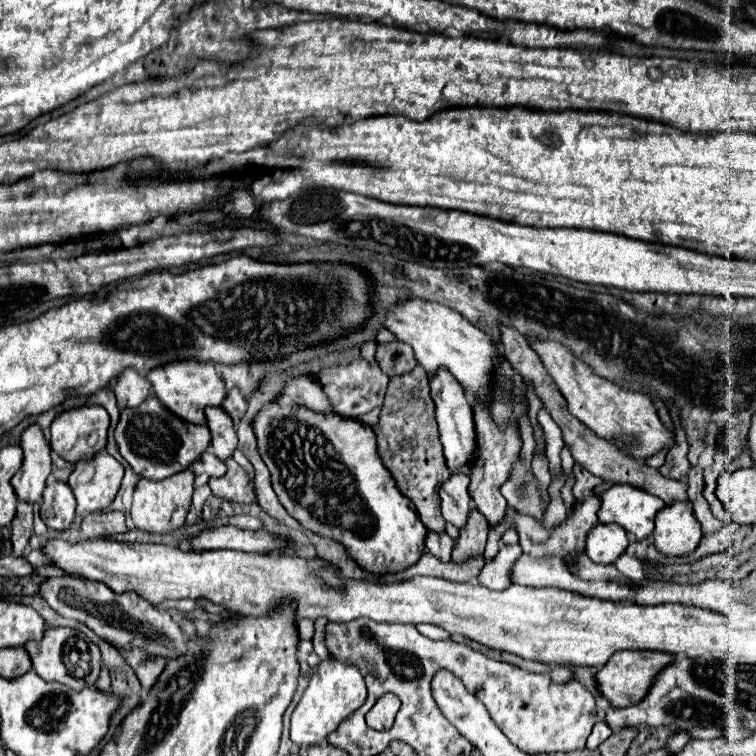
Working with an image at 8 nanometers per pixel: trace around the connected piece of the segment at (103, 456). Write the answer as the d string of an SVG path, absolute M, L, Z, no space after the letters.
M107 450L79 460L67 480L77 498L77 516L109 508L121 486L121 478L123 466Z

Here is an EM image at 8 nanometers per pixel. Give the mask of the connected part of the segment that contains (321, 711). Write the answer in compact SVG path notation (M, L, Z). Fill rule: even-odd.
M329 658L323 660L307 690L303 692L297 708L293 710L291 716L291 740L303 748L307 746L315 746L315 744L323 744L327 734L333 732L341 720L345 720L355 708L363 706L367 698L367 688L365 688L365 680L363 674L359 672L359 668L351 662L341 662L337 658Z

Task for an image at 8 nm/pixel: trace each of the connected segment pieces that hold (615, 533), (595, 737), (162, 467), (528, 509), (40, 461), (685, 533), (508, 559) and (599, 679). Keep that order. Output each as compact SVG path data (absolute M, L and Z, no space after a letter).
M595 524L587 534L587 554L597 564L613 564L627 548L627 534L617 524Z
M597 722L597 724L593 726L593 732L591 732L589 740L587 740L587 748L589 748L589 750L597 748L597 746L599 746L601 742L605 742L609 736L611 736L611 728L609 728L605 722Z
M149 396L137 408L121 408L119 424L115 428L115 440L121 456L129 462L137 476L149 480L163 480L185 470L203 450L211 444L207 424L187 424L179 416L167 412L157 396Z
M521 456L515 460L507 482L501 486L501 494L507 500L509 508L513 508L519 514L533 516L537 522L543 522L547 504L543 502L537 490L535 474L529 470L527 464L523 464Z
M31 424L21 434L21 448L23 448L23 466L13 476L11 484L19 500L27 500L35 504L35 502L41 502L45 480L51 474L49 440L43 436L37 424Z
M673 502L661 508L655 516L655 546L665 556L687 556L701 540L701 524L685 502Z
M511 544L511 546L501 546L499 554L487 562L479 574L479 582L487 588L507 588L511 584L509 574L511 574L511 566L513 562L521 556L521 546L519 544Z
M615 652L615 656L611 656L611 660L603 668L599 668L599 672L595 674L595 682L601 696L609 700L611 706L615 708L633 706L641 698L645 698L645 694L653 684L655 674L673 660L675 658L671 654L663 654L663 652Z

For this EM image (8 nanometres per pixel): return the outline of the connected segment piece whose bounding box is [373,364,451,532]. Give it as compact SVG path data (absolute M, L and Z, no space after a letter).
M417 364L411 372L393 376L389 380L389 390L385 396L381 418L373 426L373 432L377 436L379 456L393 474L399 492L403 492L403 496L407 496L415 504L419 518L427 530L443 532L445 520L441 516L437 490L439 484L443 484L451 476L451 470L445 464L439 428L435 420L435 404L429 396L427 372L421 364Z

